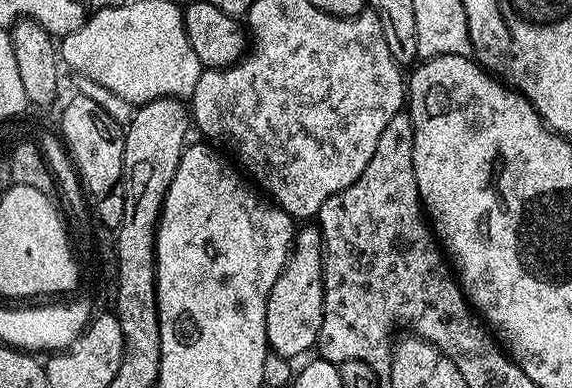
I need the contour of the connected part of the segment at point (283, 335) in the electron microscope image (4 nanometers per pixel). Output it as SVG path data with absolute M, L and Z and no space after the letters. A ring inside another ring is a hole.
M315 224L308 225L297 232L293 243L292 252L288 255L288 262L278 275L274 287L268 296L266 303L266 335L268 336L269 350L289 359L297 359L309 348L315 346L320 328L322 327L322 315L324 314L324 236L320 234Z

